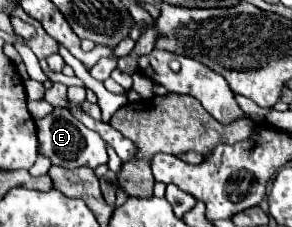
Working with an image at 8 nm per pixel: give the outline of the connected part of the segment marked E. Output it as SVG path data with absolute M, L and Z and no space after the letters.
M55 108L49 116L37 120L35 124L37 124L37 138L39 138L39 144L41 144L41 152L45 156L49 156L53 164L55 164L55 158L67 158L69 160L67 168L89 166L91 170L95 170L97 166L107 164L107 160L109 160L107 148L105 148L105 142L101 140L101 136L91 132L89 128L85 128L79 120L75 120L69 110Z

